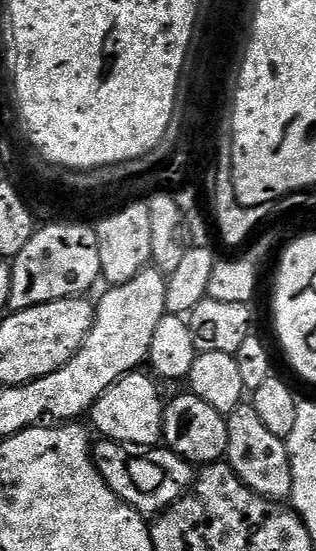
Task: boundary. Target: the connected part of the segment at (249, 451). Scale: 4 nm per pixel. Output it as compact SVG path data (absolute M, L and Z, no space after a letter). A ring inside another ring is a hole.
M242 405L227 416L229 428L227 429L227 449L225 450L229 467L255 493L259 493L264 499L274 501L285 501L291 496L291 465L289 464L289 448L286 440L275 437L267 425L263 425L263 420L259 418L259 413L255 413L252 405Z

